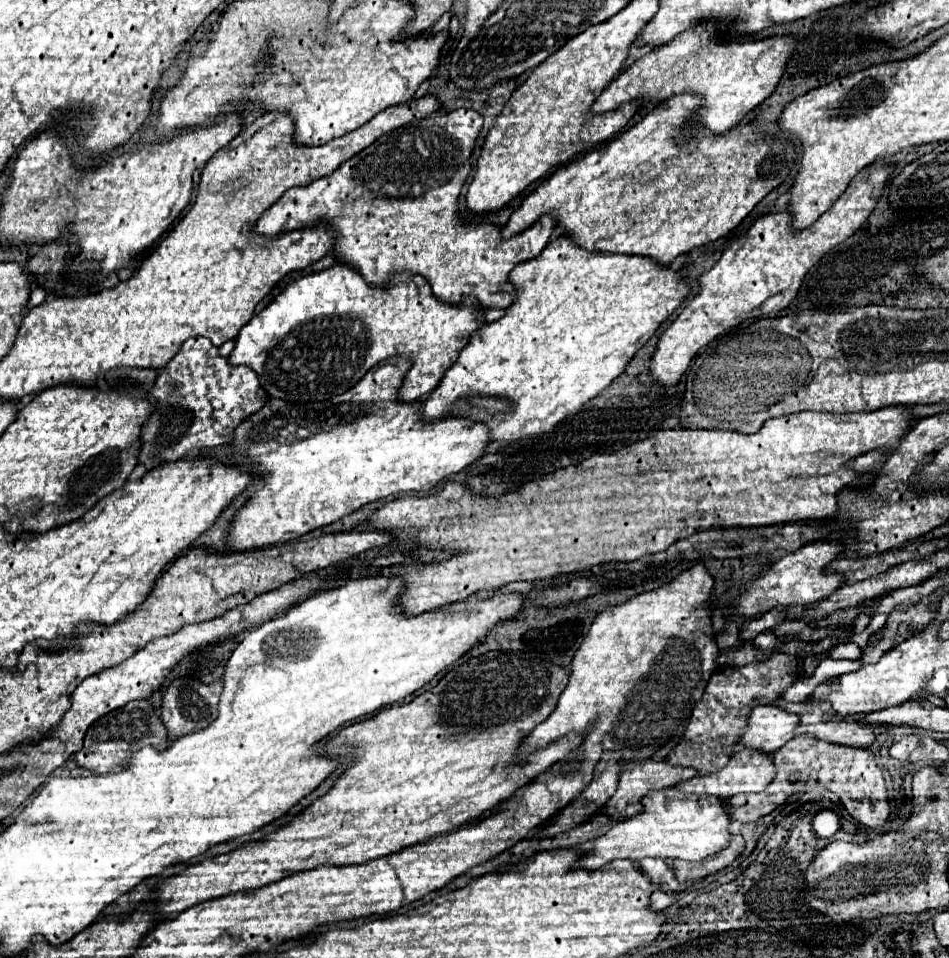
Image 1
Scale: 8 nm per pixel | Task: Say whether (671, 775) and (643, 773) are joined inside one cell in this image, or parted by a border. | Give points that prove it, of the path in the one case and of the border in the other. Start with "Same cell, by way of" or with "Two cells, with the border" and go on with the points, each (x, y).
Same cell, by way of (656, 776)

